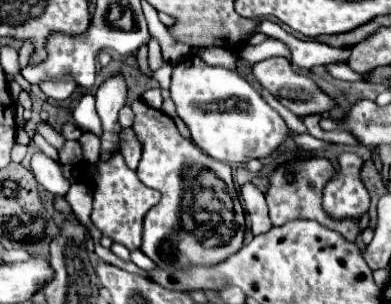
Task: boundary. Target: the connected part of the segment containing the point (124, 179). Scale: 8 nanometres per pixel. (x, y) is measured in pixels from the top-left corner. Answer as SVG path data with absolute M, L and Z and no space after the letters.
M112 152L108 160L96 164L82 164L80 176L92 190L92 224L108 236L112 242L124 244L128 250L138 250L142 244L142 220L144 214L160 202L160 192L140 182L136 170L130 170L120 152Z

